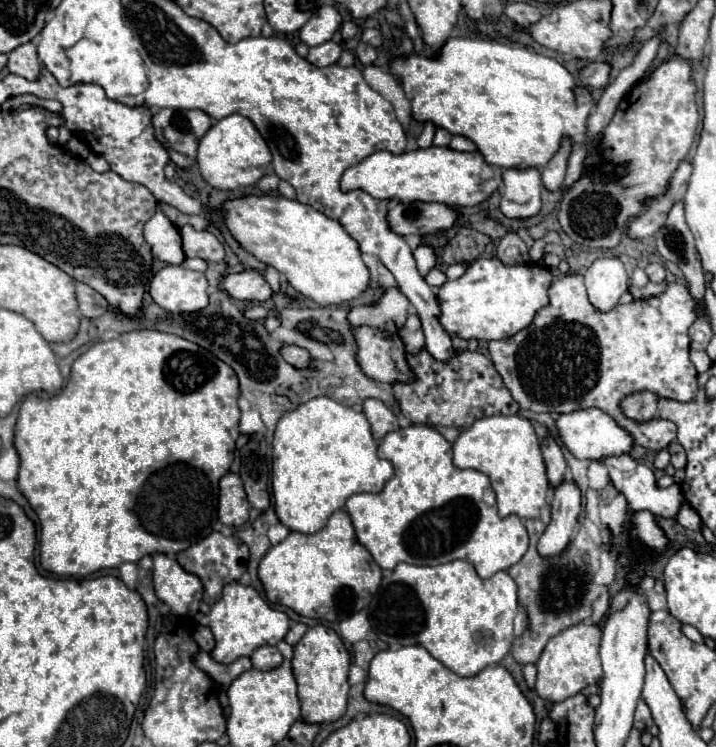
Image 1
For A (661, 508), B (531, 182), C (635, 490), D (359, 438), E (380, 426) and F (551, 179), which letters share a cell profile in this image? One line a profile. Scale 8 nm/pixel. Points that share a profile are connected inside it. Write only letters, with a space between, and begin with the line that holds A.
A C
B
D
E
F

